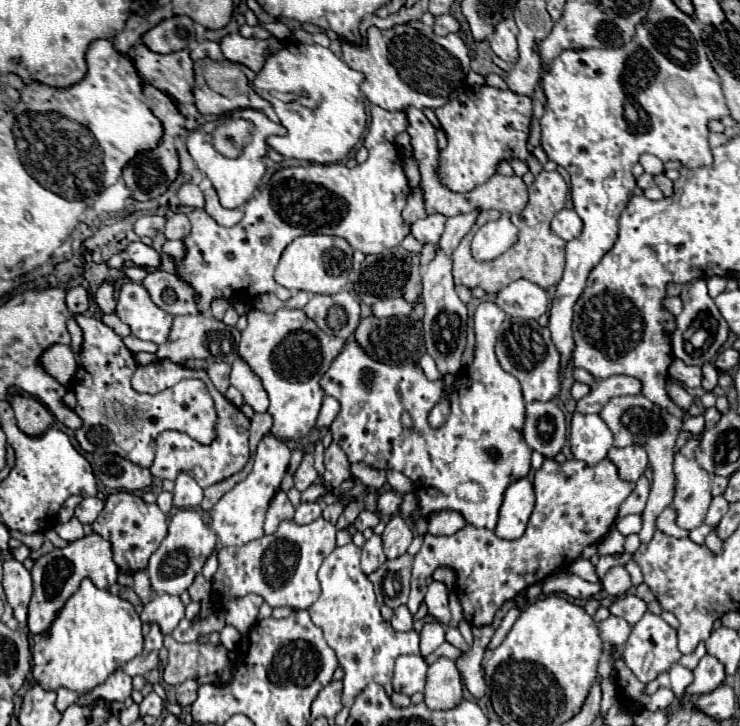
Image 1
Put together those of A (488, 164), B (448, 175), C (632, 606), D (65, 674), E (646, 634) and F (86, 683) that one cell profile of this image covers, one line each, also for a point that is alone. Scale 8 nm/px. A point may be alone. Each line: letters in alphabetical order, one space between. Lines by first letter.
A B
C
D F
E

